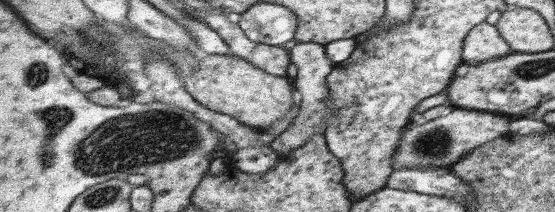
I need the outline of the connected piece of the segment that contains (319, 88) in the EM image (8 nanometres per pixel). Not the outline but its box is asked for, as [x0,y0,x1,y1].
[269,42,335,154]

